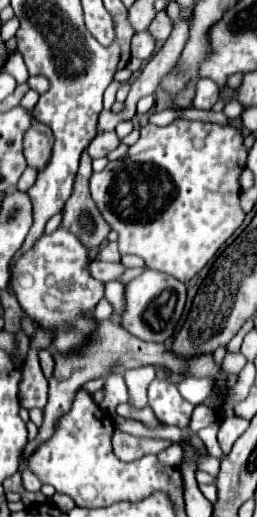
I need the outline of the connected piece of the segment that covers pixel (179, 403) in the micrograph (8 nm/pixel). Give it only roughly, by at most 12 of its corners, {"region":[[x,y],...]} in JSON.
{"region":[[154,380],[148,400],[160,422],[188,428],[194,406],[172,380]]}

